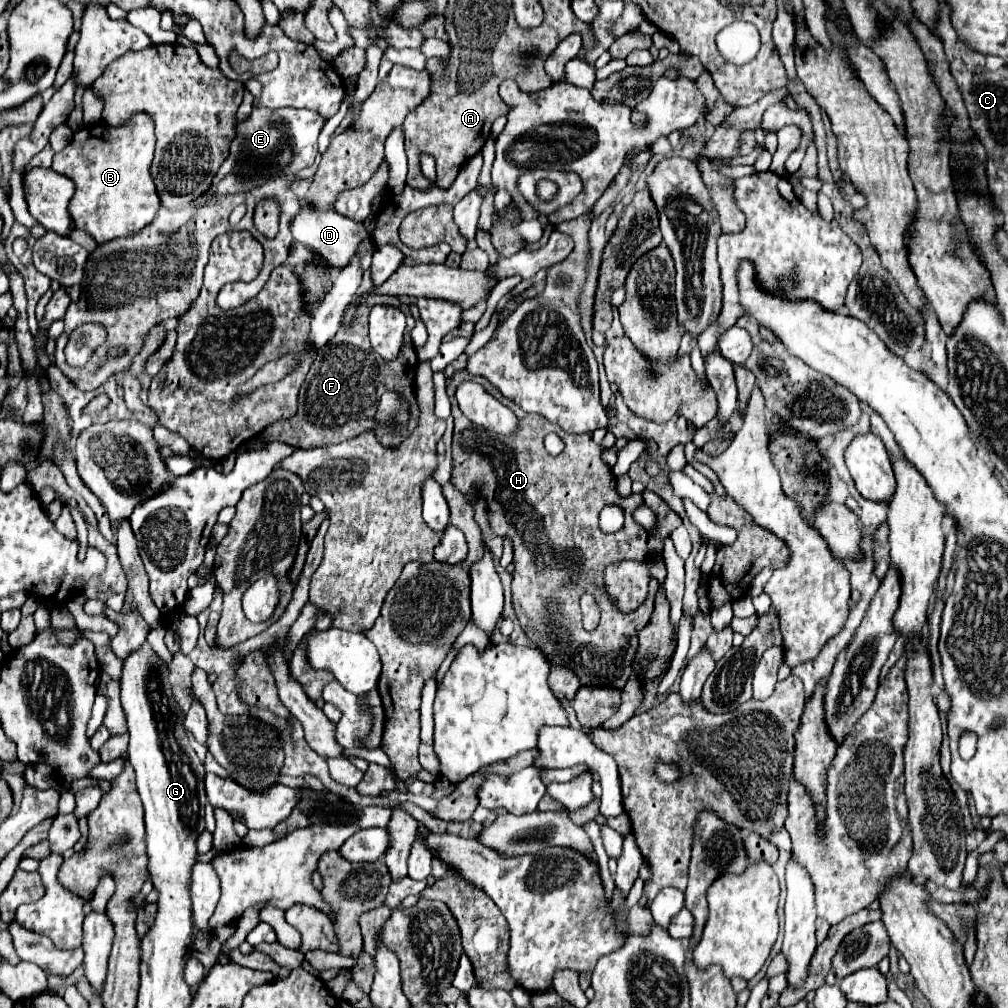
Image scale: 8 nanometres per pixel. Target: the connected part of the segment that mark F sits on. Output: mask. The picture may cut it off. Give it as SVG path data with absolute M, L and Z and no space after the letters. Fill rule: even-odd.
M369 294L367 298L359 300L359 306L355 310L351 326L341 326L341 330L327 342L327 346L317 350L317 356L311 364L311 370L301 386L299 392L299 410L289 420L279 420L263 434L257 436L257 440L263 442L285 442L295 448L309 448L309 446L323 446L323 444L339 444L343 440L351 440L357 434L363 434L367 430L379 428L375 422L379 398L387 390L395 390L409 404L417 404L415 392L413 392L413 380L417 370L417 354L411 348L411 360L399 358L395 364L385 362L375 354L375 350L369 344L367 336L367 316L371 306L377 302L383 302L383 296Z

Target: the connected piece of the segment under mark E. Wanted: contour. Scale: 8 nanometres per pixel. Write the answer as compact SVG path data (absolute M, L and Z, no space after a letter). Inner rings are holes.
M255 108L251 118L237 124L237 136L231 142L231 154L219 168L213 184L209 190L215 192L247 192L255 186L267 182L269 178L281 174L297 174L299 170L311 166L317 156L317 136L323 130L325 120L311 112L311 110L269 110L269 108ZM283 142L291 148L291 158L287 164L279 164L281 146ZM265 160L265 162L259 162Z

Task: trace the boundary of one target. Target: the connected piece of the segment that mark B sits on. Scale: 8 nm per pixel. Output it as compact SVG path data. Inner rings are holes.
M147 114L131 118L129 126L109 128L95 126L79 130L71 144L57 152L53 170L71 178L77 186L69 204L69 214L75 228L85 230L99 244L121 236L133 236L149 226L161 208L155 182L149 174L155 150L153 122Z

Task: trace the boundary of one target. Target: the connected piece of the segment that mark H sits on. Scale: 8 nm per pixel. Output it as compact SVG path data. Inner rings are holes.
M465 369L456 372L446 387L446 392L451 402L451 415L455 418L455 432L453 432L453 470L451 470L451 482L461 492L477 492L481 498L489 504L489 520L491 530L499 536L511 538L513 546L513 608L519 616L519 622L523 630L529 636L529 642L537 646L551 664L561 664L565 668L571 668L583 686L601 686L601 688L619 688L623 690L629 676L631 676L631 664L637 650L637 632L647 624L653 612L653 598L657 594L659 582L651 578L649 582L649 596L647 600L629 614L619 612L609 596L603 590L603 570L607 564L623 560L623 558L635 558L645 560L647 558L647 532L639 524L635 524L631 512L643 504L643 498L639 494L631 494L629 498L621 498L615 490L615 476L611 474L611 468L603 464L601 460L601 448L591 440L591 434L569 434L547 422L545 418L537 414L525 414L515 402L505 398L486 378L473 376L465 378ZM464 381L474 381L495 396L501 404L505 404L509 410L515 412L519 418L519 430L509 436L491 434L483 428L473 428L471 420L463 418L463 412L459 410L455 398L457 387ZM549 426L549 432L559 434L565 440L565 452L559 456L547 454L543 442L541 442L541 428ZM607 504L619 504L625 512L625 524L621 530L607 534L599 528L599 512ZM591 592L599 604L601 610L601 622L593 632L585 632L581 624L581 610L579 610L579 598Z

